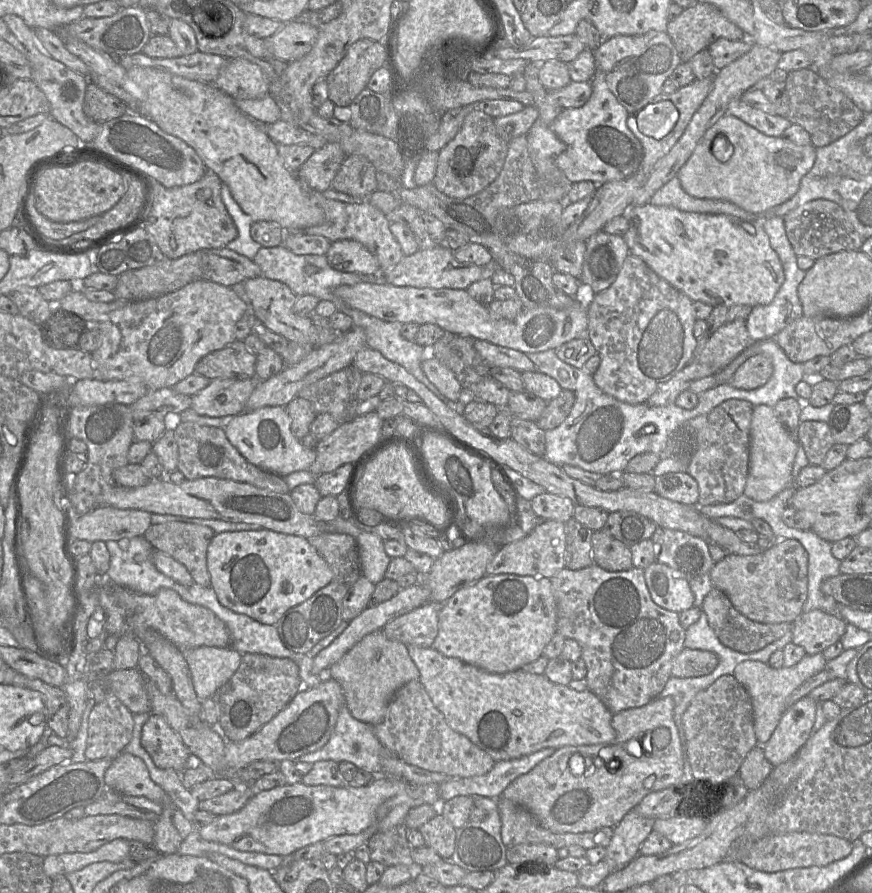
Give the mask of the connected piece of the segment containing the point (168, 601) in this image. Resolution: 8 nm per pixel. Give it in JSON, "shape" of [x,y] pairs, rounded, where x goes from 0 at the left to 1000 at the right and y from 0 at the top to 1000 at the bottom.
{"shape":[[[115,646],[114,673],[122,688],[123,711],[141,712],[153,709],[159,700],[169,700],[210,729],[229,723],[250,726],[265,723],[265,712],[259,699],[244,684],[210,672],[197,660],[185,658],[174,666],[165,666],[127,654],[122,647]]]}

